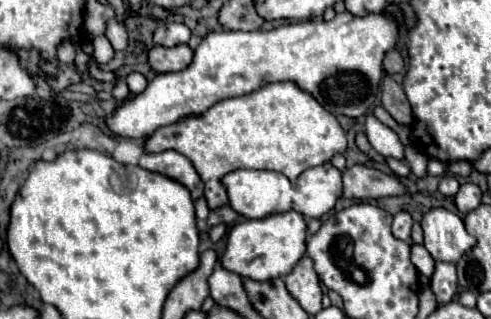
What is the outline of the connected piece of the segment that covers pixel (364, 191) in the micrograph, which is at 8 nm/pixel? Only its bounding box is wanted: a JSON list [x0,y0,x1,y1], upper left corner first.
[343,166,405,198]

